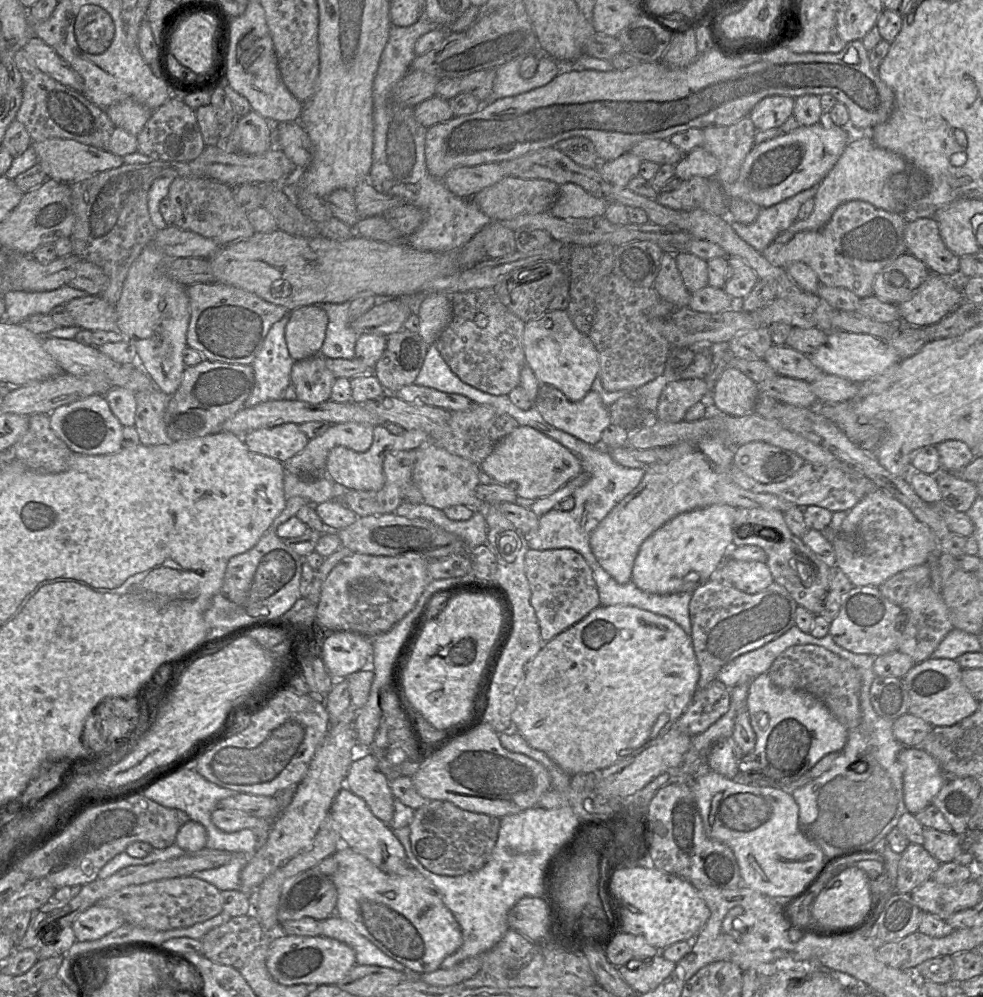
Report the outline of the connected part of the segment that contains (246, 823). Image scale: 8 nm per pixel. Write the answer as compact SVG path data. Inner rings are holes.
M223 808L213 811L211 820L218 829L226 833L234 833L243 829L269 830L270 832L273 823L238 810Z

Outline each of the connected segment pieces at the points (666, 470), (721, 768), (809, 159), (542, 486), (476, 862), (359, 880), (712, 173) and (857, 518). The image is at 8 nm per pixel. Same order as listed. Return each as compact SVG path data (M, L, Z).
M700 439L700 440L693 440L693 441L682 441L670 447L662 447L662 448L667 449L665 452L663 452L662 461L658 462L658 464L653 464L649 466L646 469L644 477L640 482L640 484L608 513L608 515L599 523L599 525L596 527L596 529L592 532L590 536L590 548L595 558L597 559L598 563L616 582L620 584L626 584L631 581L633 565L643 542L649 536L651 536L655 531L661 528L664 524L666 524L668 521L670 521L671 519L673 519L674 517L676 517L681 513L692 511L699 508L705 508L716 504L726 504L737 508L774 509L774 510L779 510L783 513L789 510L790 508L793 508L794 506L796 506L795 504L788 502L779 496L769 494L769 493L756 493L747 489L743 489L740 486L738 486L736 483L734 483L733 480L731 479L731 468L733 466L734 450L735 450L734 447L728 446L724 443L717 442L712 439Z
M733 737L717 743L708 756L710 769L728 779L735 778L739 771L739 764L744 753Z
M824 120L755 145L745 157L738 179L729 186L727 198L749 199L761 208L769 208L818 185L844 152L852 132L850 128L833 126Z
M518 426L500 440L480 468L496 483L513 489L526 501L553 494L583 471L579 459L571 451L529 426Z
M431 800L415 810L408 825L412 852L435 874L461 876L483 868L491 859L500 829L500 818L460 809L449 801Z
M343 845L333 856L338 864L333 874L338 894L335 914L350 922L385 954L402 963L412 973L423 974L439 969L443 960L461 947L463 936L459 923L444 904L436 886L416 868L409 866L404 875L387 873L362 854Z
M699 146L688 154L685 154L674 167L675 177L682 181L694 176L712 179L716 177L719 162L714 155Z
M875 489L865 495L847 516L832 542L835 551L836 566L841 568L853 586L879 587L893 575L912 566L926 563L937 552L939 541L934 532L900 501L881 489Z

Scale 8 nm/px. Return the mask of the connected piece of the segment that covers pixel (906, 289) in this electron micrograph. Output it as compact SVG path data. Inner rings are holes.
M905 253L883 268L873 282L873 296L899 305L910 300L931 271L919 259Z

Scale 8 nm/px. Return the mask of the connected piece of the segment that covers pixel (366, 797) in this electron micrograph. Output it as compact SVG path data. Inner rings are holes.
M372 753L351 763L343 788L362 798L379 820L390 824L394 816L394 796Z

